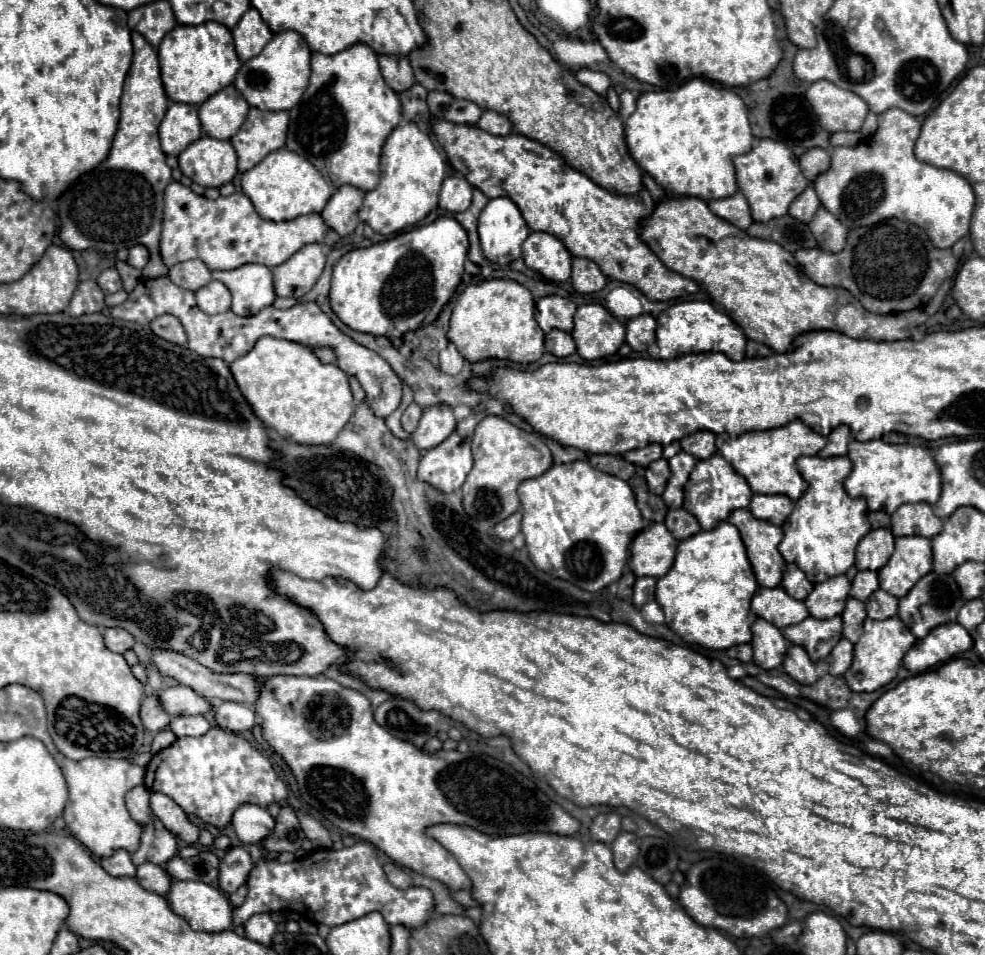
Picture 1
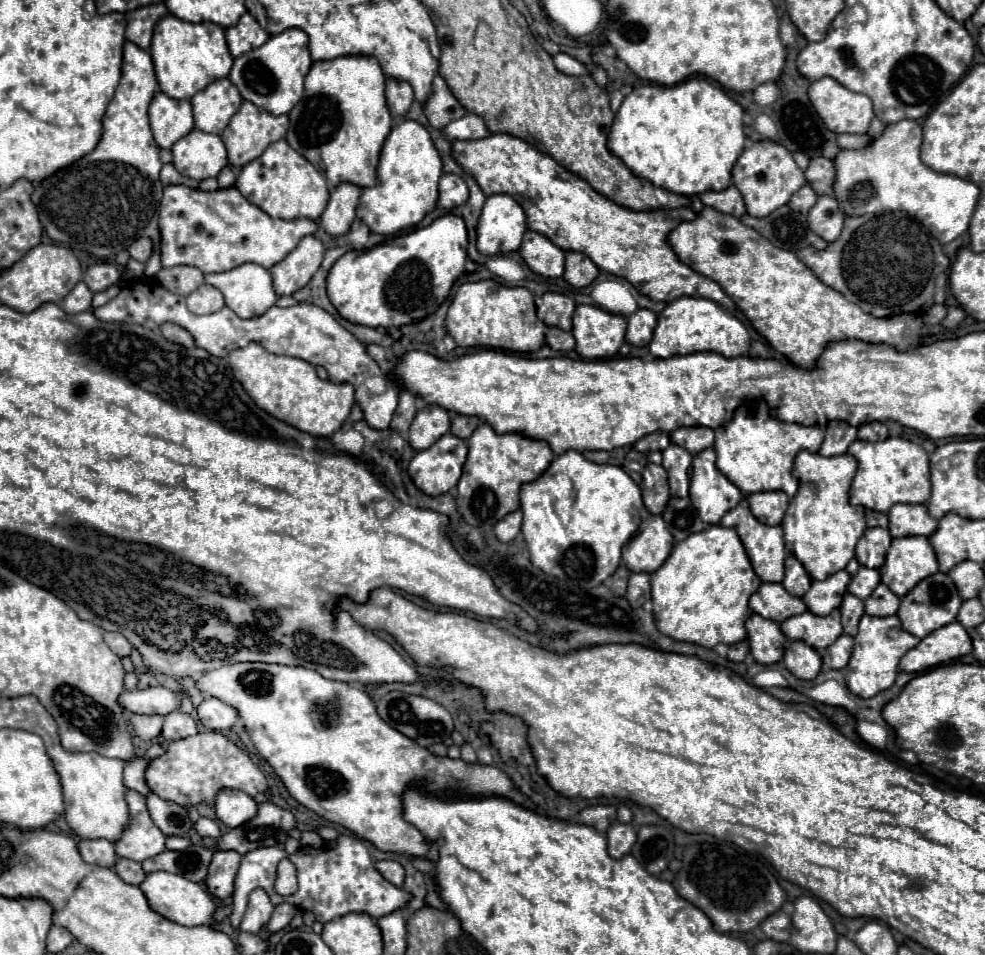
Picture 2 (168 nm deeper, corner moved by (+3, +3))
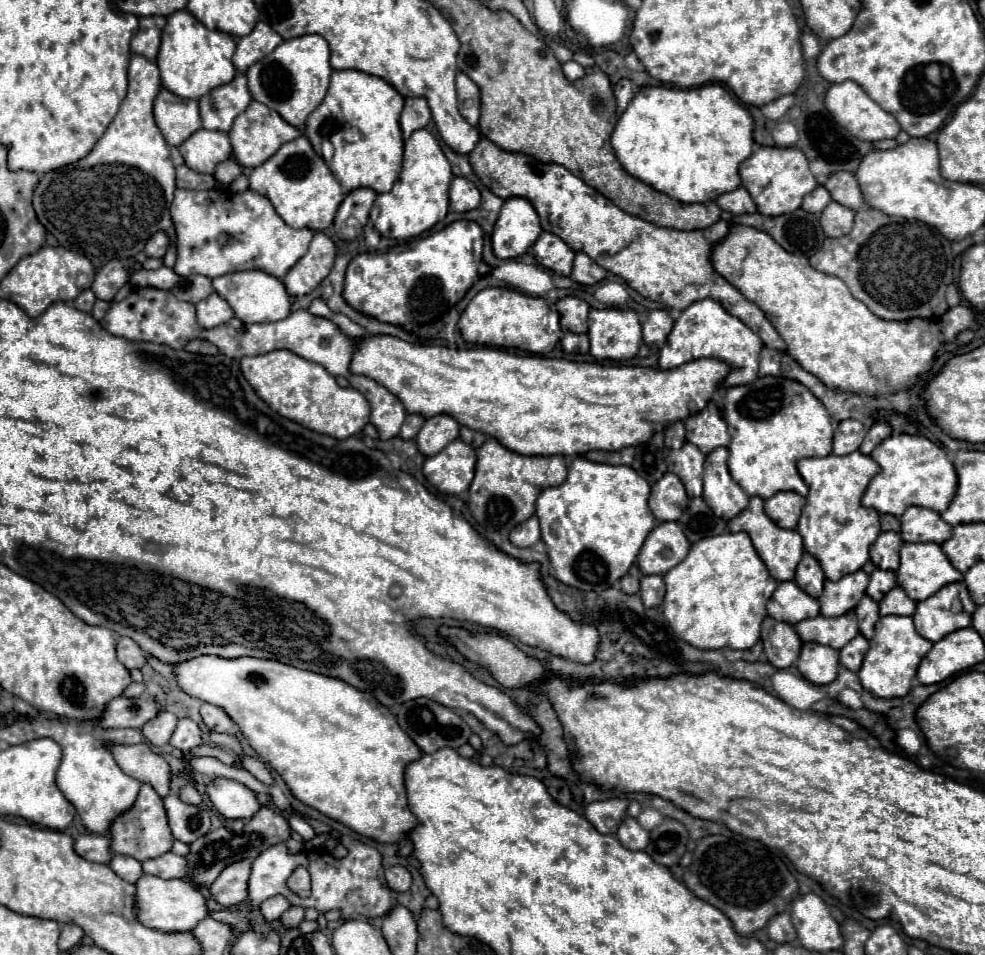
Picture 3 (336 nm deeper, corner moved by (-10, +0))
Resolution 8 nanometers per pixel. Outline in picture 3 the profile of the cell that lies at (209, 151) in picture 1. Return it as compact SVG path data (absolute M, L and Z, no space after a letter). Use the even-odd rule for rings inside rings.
M201 128L179 146L179 152L191 170L213 174L215 166L231 156L231 144L227 132Z

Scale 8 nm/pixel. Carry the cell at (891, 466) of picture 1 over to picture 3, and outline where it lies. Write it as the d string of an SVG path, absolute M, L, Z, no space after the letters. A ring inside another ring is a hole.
M893 432L871 452L871 458L881 466L881 472L869 482L865 490L861 500L865 508L875 508L879 514L893 514L899 518L909 506L923 506L943 512L951 504L951 498L957 490L955 466L949 454L931 440Z

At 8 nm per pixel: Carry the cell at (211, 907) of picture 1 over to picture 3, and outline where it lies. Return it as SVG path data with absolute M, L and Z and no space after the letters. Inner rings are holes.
M143 874L135 882L135 888L137 888L133 898L135 916L147 928L153 928L159 932L187 932L195 928L195 924L207 916L205 898L201 896L199 888L193 886L189 880L179 880L179 878L163 880L163 878Z

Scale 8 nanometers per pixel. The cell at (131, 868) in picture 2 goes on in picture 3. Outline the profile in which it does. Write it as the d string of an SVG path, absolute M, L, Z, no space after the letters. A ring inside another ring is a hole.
M113 854L111 860L109 860L109 866L119 878L123 878L125 882L131 882L131 884L135 884L143 874L141 862L137 862L135 858L121 856L121 854Z

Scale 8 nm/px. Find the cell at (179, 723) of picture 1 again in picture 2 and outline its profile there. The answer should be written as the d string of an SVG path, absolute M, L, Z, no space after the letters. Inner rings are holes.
M172 711L170 715L166 715L164 727L162 727L162 735L166 741L176 741L176 739L190 737L196 733L198 733L198 725L192 715L182 713L182 711Z

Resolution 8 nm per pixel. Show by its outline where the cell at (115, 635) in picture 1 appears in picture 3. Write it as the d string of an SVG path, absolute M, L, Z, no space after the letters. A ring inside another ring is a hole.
M119 638L117 640L117 658L129 670L131 668L143 668L143 664L145 664L145 652L131 638Z

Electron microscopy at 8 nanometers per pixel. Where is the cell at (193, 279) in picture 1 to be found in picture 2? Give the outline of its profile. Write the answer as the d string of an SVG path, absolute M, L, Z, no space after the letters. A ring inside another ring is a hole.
M178 265L170 269L160 269L156 281L162 283L162 287L166 287L168 291L174 291L178 295L188 295L204 283L204 273L198 267Z

